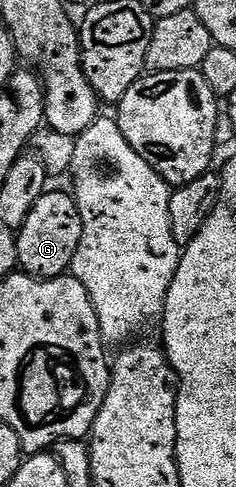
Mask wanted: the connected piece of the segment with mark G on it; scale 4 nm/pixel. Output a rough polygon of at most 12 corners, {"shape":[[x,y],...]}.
{"shape":[[46,190],[16,229],[20,271],[64,276],[83,235],[68,191]]}

